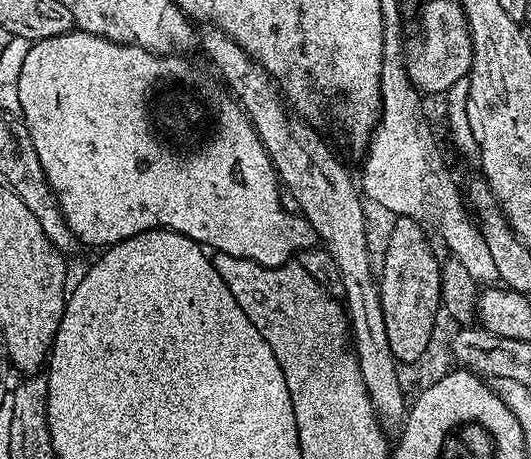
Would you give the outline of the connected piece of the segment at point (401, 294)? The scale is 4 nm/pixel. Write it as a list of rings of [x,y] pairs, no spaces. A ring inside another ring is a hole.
[[[398,216],[389,232],[383,254],[383,266],[379,276],[379,295],[381,296],[382,315],[385,316],[385,332],[389,339],[389,348],[393,348],[396,363],[411,363],[417,360],[421,352],[428,347],[433,333],[434,321],[441,309],[442,296],[441,272],[437,260],[433,258],[433,244],[423,230],[424,225],[412,217]]]

